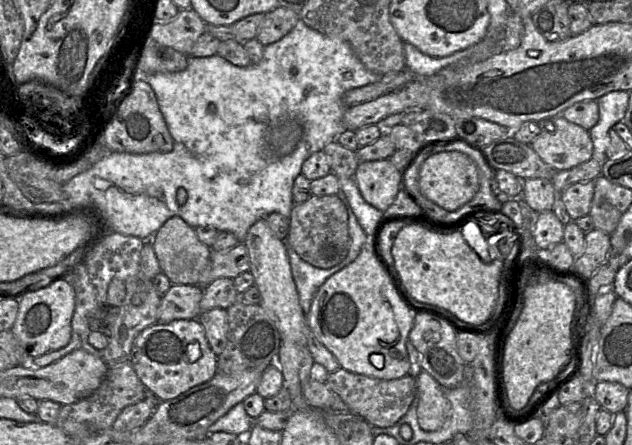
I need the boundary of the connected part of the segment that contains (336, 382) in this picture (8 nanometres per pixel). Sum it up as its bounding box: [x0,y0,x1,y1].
[326,368,416,427]

